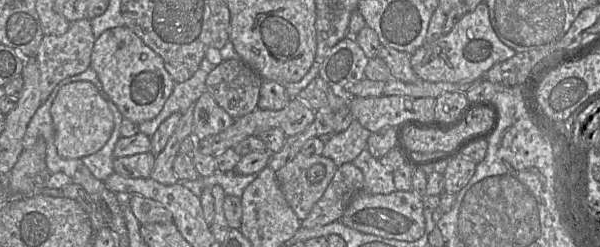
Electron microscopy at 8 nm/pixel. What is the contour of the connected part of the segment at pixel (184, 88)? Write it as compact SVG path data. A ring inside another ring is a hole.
M206 57L202 60L199 69L187 81L176 83L174 89L165 102L160 113L152 120L139 124L139 132L149 136L155 134L160 124L174 113L184 114L193 106L201 95L207 91L206 80L216 66Z

